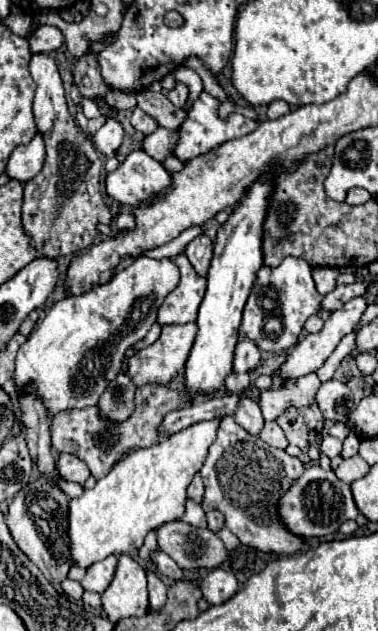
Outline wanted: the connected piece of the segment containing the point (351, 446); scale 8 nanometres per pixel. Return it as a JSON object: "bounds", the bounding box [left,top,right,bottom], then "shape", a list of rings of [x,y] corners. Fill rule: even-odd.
{"bounds":[340,435,360,459],"shape":[[[348,435],[348,437],[344,439],[344,449],[342,449],[340,457],[342,457],[342,459],[348,459],[348,457],[356,455],[356,453],[358,453],[358,445],[360,445],[360,439],[358,439],[356,435]]]}

